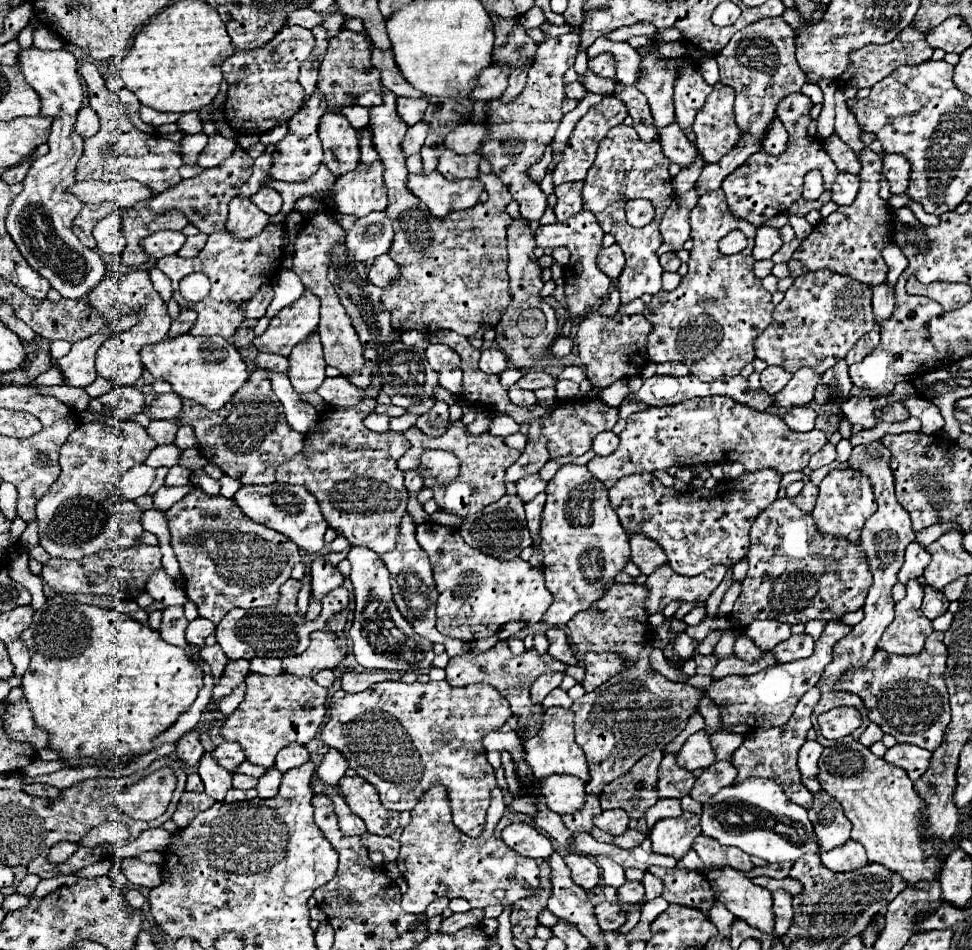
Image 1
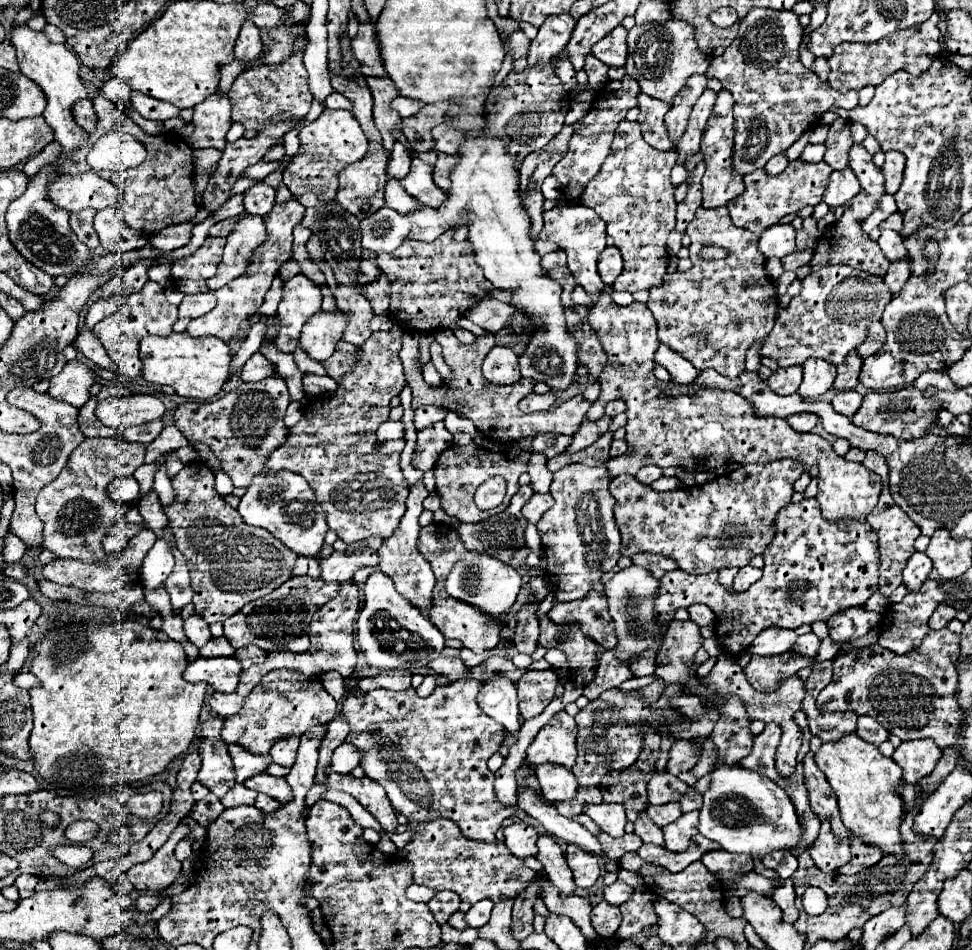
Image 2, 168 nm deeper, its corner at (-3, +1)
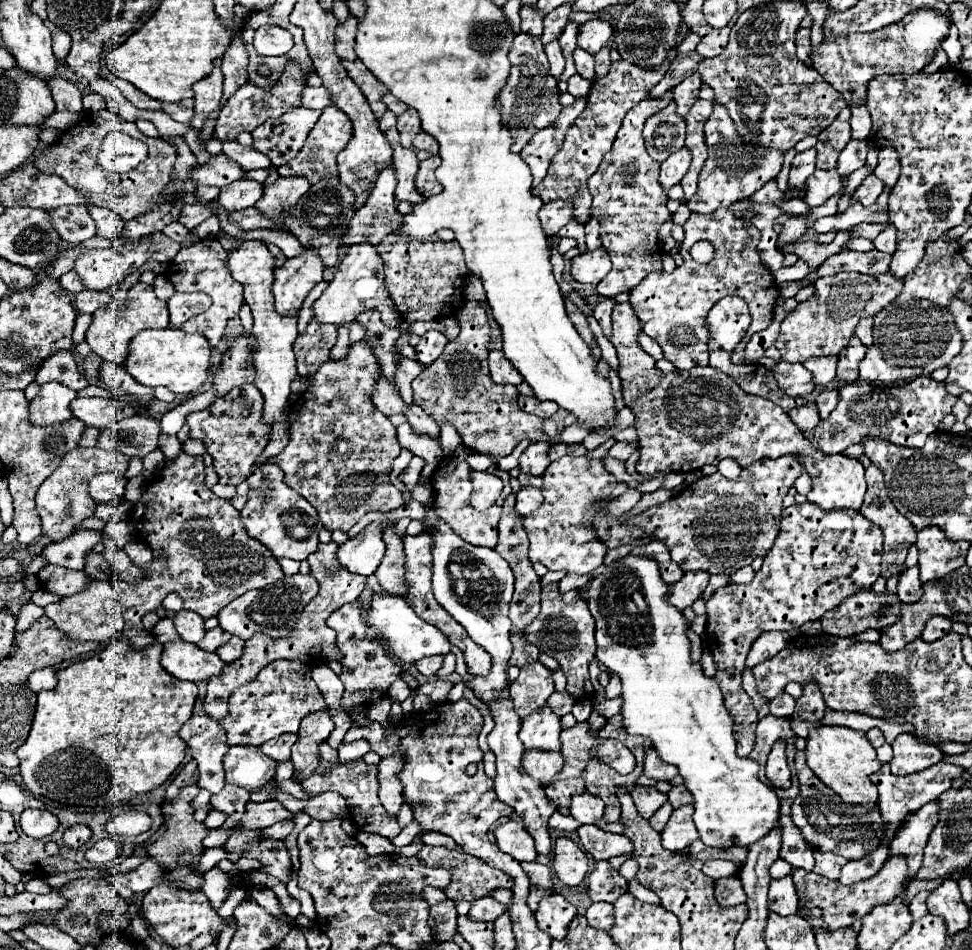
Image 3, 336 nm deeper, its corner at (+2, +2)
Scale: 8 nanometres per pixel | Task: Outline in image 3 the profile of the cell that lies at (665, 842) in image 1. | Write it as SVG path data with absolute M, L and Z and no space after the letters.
M681 806L673 810L669 822L665 824L665 830L661 832L663 846L667 850L681 852L683 848L687 848L691 842L699 838L691 816L693 816L693 806Z

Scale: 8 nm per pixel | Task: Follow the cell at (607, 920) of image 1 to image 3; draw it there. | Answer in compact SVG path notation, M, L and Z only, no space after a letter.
M605 902L591 904L587 908L585 918L587 918L589 926L593 926L593 928L611 930L611 926L613 926L613 904L605 904Z

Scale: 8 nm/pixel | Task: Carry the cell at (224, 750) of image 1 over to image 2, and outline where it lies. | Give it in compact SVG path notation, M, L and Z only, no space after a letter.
M228 745L228 753L232 757L238 783L244 783L248 777L262 773L268 767L268 763L272 761L270 755L254 755L240 745Z

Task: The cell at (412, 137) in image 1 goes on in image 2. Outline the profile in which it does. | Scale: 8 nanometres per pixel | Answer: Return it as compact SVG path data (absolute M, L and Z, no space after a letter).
M396 141L394 143L394 149L392 149L392 157L388 161L388 175L402 179L410 171L410 161L412 159L410 159L408 147L404 143Z

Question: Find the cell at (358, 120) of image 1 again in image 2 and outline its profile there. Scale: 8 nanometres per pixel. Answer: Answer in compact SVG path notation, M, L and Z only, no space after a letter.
M332 91L330 93L330 97L326 99L326 107L328 109L352 109L352 103L348 101L348 97L344 97L344 95L340 95L338 91Z

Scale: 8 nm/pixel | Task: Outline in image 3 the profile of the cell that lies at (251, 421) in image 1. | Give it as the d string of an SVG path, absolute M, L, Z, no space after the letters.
M243 384L213 402L209 408L193 412L187 418L187 424L191 428L189 438L205 442L221 484L241 484L251 476L251 466L267 446L271 432L271 428L263 424L263 398L253 384Z

